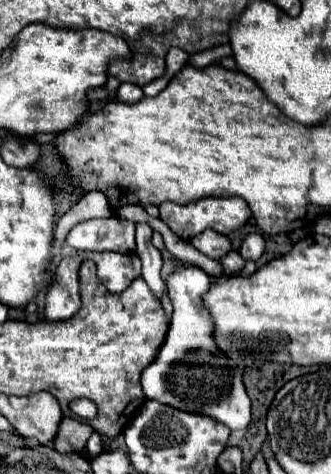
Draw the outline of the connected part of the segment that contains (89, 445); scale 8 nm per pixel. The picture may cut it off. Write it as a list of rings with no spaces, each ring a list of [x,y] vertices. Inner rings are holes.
[[[93,432],[88,439],[85,448],[87,450],[87,456],[90,458],[97,457],[103,451],[103,443],[100,435],[97,432]]]

